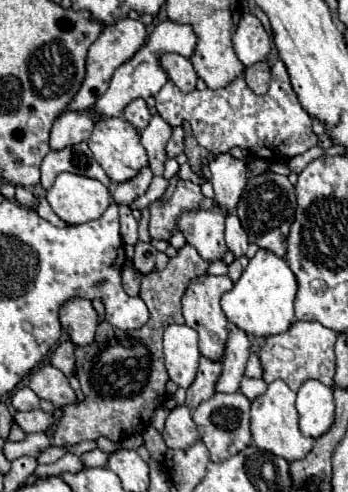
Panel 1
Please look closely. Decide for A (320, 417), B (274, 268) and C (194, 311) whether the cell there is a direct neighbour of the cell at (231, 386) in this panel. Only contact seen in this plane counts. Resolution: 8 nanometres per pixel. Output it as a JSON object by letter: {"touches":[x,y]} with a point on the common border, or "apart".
{"A":"apart","B":{"touches":[245,333]},"C":{"touches":[225,345]}}

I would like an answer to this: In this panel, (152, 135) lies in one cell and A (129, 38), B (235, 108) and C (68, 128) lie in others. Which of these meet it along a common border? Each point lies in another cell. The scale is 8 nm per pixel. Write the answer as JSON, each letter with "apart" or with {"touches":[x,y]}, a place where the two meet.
{"A":"apart","B":{"touches":[165,120]},"C":"apart"}

